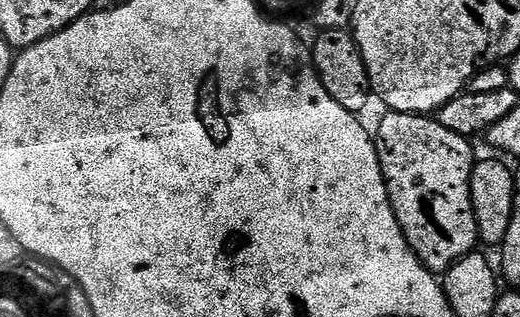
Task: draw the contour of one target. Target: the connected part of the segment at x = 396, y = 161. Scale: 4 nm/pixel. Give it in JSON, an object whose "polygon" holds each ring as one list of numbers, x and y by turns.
{"polygon":[[394,112,384,115,379,127,374,127,373,137,387,185,387,199,391,202,397,224,412,252,428,270,445,272,454,262,472,253,480,245,479,229,471,203,471,173,477,155,471,151,472,143,468,139,457,136,457,132,449,132,449,128,445,128,434,117]]}

